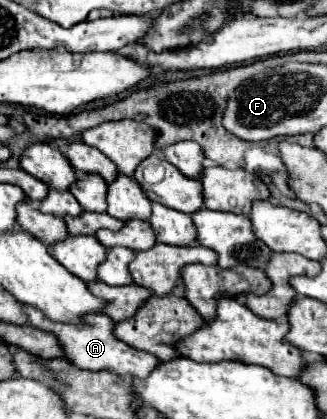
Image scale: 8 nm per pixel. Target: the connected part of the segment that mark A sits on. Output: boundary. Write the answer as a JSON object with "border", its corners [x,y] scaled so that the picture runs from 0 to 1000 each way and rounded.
{"border":[[[76,730],[76,745],[89,754],[89,773],[101,773],[125,788],[162,792],[187,811],[187,826],[199,831],[199,845],[211,850],[205,859],[217,869],[242,874],[242,878],[260,878],[260,883],[339,883],[339,888],[370,893],[370,897],[431,902],[431,897],[456,897],[456,888],[468,888],[468,878],[480,878],[480,869],[492,869],[492,859],[480,850],[468,850],[456,840],[437,840],[437,835],[413,835],[394,821],[358,811],[352,797],[346,797],[352,768],[321,749],[260,754],[260,778],[242,783],[229,773],[156,768],[113,735],[95,735],[95,730]]]}

